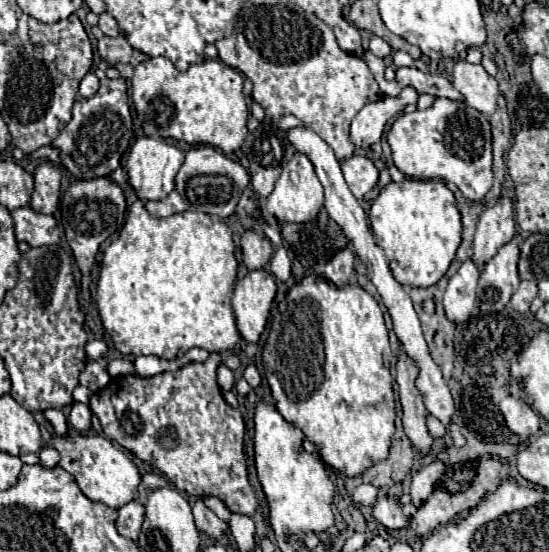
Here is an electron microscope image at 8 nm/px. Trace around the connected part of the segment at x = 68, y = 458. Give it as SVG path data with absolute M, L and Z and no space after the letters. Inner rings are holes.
M54 435L50 445L54 449L58 449L58 453L62 455L58 465L76 479L76 483L80 485L84 495L88 495L88 499L100 501L100 503L106 503L108 507L118 509L138 497L138 485L142 481L142 475L140 475L138 467L132 463L132 459L110 439L100 437L100 435L94 435L94 437L90 437L90 435L76 435L76 437Z

